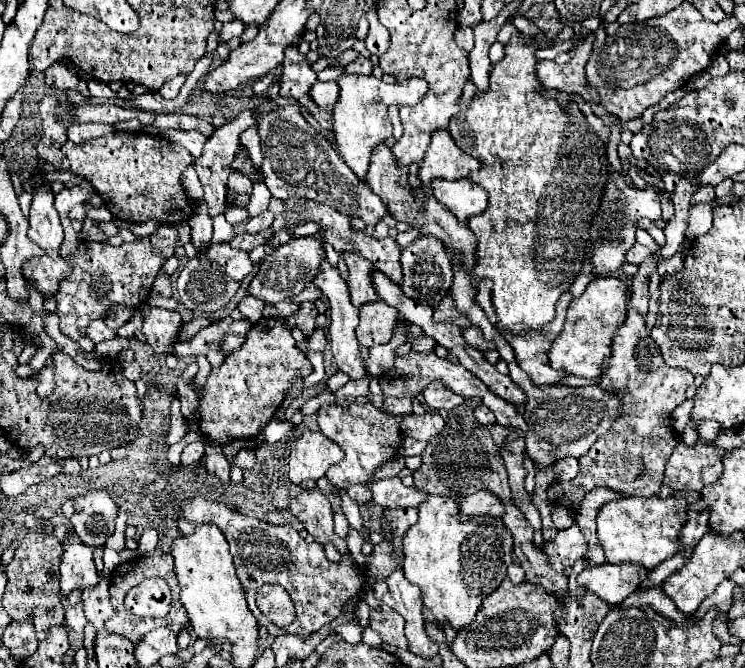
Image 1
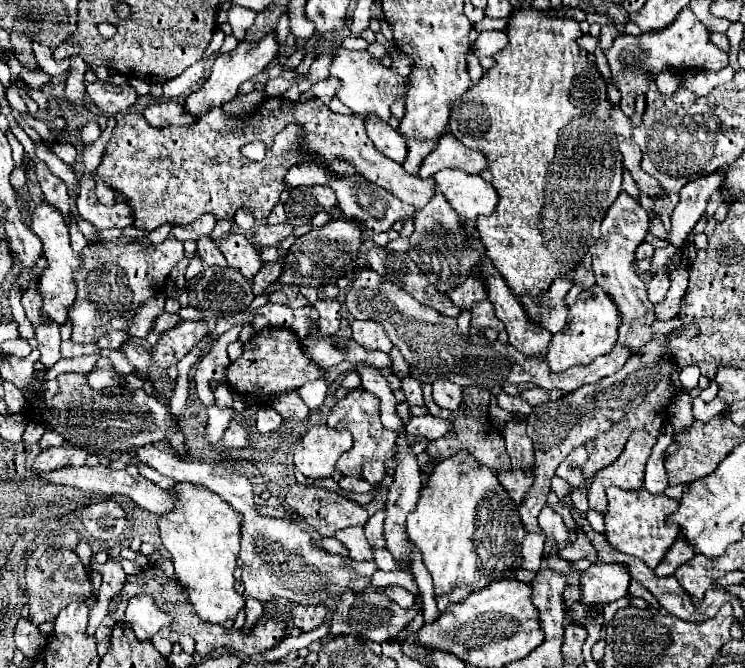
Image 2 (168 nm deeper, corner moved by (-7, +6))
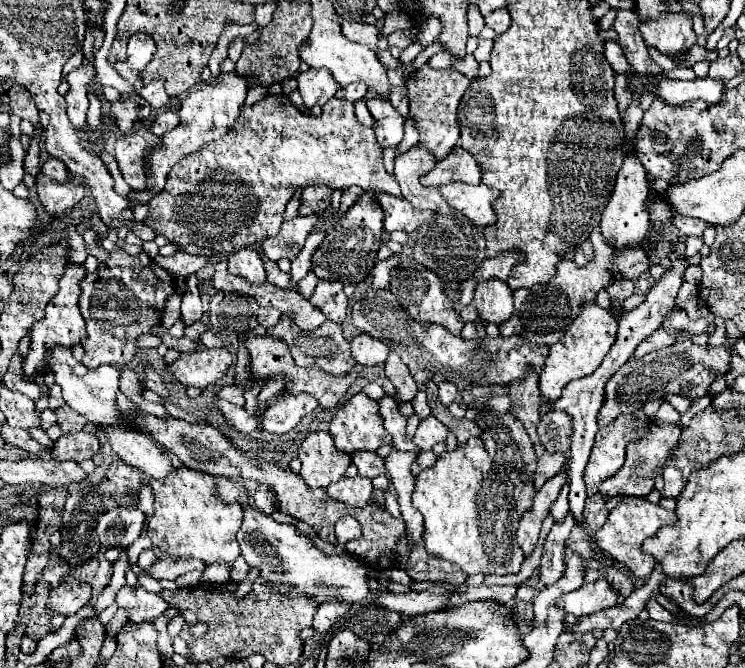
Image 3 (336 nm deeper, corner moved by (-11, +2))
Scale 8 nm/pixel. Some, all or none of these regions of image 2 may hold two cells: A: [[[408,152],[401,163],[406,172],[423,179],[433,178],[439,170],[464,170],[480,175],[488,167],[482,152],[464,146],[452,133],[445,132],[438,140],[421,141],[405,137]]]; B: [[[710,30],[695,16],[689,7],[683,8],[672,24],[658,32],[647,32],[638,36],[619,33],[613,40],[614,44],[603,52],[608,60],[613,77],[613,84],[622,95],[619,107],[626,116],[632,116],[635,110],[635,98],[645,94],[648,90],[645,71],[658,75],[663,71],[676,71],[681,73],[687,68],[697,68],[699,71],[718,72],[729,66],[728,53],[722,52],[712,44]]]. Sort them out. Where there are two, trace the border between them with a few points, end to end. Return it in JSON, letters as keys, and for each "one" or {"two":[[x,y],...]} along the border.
{"A":{"two":[[437,140],[432,149],[421,160],[417,175]]},"B":"one"}

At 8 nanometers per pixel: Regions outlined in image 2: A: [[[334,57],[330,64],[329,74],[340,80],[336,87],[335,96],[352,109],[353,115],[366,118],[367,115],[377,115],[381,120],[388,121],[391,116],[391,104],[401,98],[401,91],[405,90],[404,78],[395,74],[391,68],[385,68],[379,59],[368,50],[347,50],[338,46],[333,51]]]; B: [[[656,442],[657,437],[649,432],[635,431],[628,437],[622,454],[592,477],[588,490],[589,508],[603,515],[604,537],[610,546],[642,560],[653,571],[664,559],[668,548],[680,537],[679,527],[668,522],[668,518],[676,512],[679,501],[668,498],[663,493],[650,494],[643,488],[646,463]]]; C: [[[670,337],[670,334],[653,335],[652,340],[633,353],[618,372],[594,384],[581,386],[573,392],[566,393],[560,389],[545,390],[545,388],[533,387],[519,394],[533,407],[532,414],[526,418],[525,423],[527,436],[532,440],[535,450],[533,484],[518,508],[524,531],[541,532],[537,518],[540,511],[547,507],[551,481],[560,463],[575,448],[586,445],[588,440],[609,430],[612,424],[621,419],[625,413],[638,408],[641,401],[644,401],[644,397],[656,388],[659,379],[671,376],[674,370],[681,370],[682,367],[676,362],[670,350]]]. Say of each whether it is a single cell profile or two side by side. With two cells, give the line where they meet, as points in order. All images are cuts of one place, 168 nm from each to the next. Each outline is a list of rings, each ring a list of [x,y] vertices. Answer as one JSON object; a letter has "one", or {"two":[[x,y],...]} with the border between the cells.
{"A":"one","B":{"two":[[642,488],[630,490],[611,485],[605,491],[606,504],[603,514]]},"C":{"two":[[567,393],[559,399],[547,401],[533,407]]}}

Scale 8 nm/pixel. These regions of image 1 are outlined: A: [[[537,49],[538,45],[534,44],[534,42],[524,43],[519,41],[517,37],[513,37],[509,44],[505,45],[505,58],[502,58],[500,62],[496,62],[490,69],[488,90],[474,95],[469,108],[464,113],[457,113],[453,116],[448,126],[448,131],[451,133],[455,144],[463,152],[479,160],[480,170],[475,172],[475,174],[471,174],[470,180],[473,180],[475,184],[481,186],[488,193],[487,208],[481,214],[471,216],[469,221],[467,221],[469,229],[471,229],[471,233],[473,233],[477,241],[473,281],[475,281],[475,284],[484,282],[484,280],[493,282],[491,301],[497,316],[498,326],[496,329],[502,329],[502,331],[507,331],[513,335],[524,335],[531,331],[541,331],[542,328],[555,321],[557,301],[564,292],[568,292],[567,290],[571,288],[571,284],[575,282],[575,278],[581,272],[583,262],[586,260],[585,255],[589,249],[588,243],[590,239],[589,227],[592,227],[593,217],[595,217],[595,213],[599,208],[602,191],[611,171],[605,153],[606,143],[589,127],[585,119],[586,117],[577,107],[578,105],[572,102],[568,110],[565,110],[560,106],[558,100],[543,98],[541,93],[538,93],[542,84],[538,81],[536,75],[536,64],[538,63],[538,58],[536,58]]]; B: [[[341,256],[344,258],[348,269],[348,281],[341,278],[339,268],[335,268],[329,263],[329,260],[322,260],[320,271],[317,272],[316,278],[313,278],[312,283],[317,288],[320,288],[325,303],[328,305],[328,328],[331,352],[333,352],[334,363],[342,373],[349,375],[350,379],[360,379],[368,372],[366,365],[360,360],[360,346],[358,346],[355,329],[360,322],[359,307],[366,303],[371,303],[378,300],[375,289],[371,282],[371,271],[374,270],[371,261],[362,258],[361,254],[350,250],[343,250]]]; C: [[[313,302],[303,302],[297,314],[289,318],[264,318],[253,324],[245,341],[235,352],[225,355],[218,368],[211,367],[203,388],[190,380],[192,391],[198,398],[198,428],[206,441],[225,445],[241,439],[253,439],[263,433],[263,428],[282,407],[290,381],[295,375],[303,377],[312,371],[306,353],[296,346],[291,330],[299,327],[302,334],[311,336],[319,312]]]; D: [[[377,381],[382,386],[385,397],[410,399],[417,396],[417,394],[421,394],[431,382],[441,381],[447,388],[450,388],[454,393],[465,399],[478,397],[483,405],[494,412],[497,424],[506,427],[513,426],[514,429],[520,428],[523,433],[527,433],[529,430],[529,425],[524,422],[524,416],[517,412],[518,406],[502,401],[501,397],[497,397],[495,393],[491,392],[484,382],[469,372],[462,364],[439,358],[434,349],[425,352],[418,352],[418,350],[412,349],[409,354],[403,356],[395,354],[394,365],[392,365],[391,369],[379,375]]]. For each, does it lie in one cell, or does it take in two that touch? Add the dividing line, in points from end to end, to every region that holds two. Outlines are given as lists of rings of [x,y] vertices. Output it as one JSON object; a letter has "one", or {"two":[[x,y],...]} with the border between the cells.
{"A":"one","B":{"two":[[347,281],[349,300],[358,307]]},"C":"one","D":"one"}

